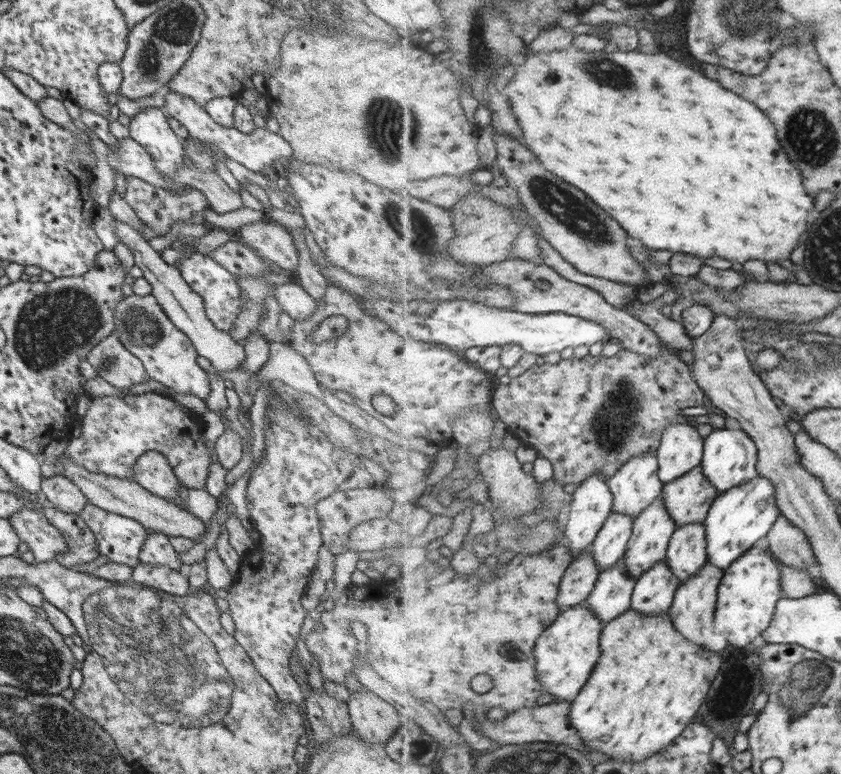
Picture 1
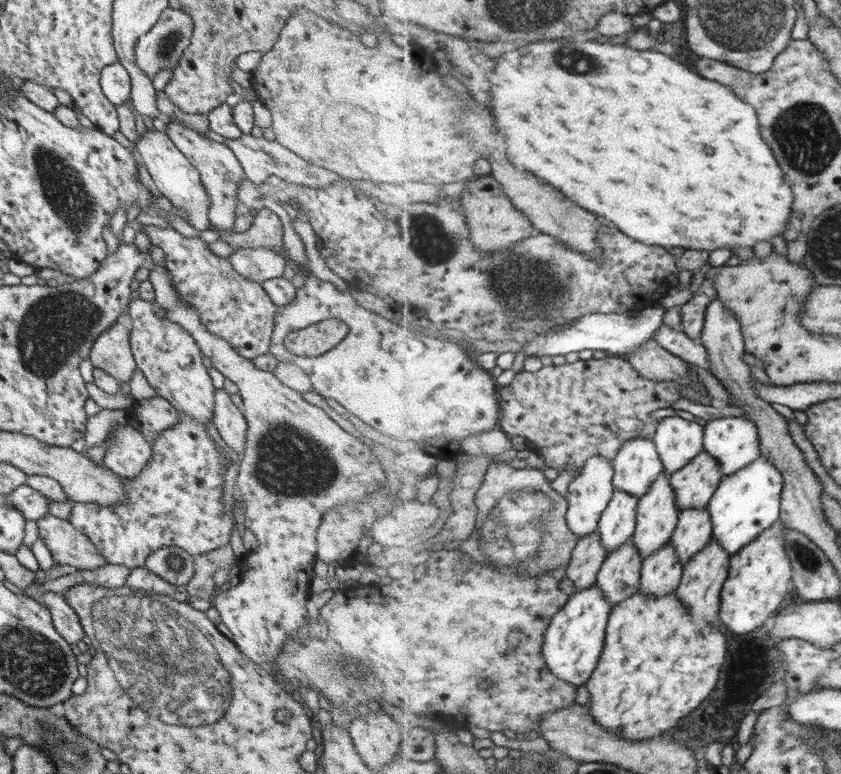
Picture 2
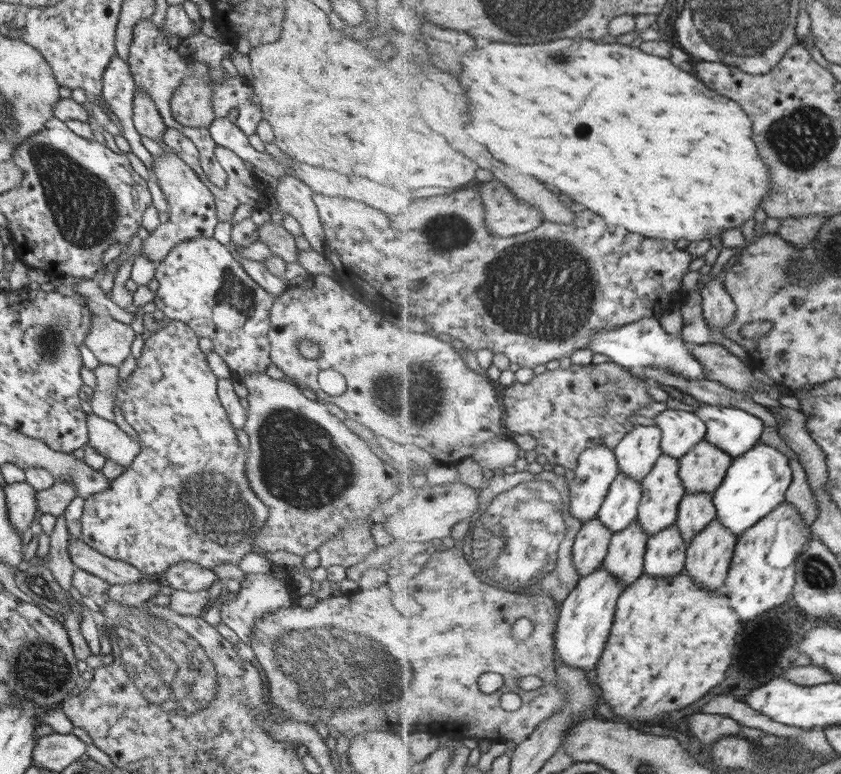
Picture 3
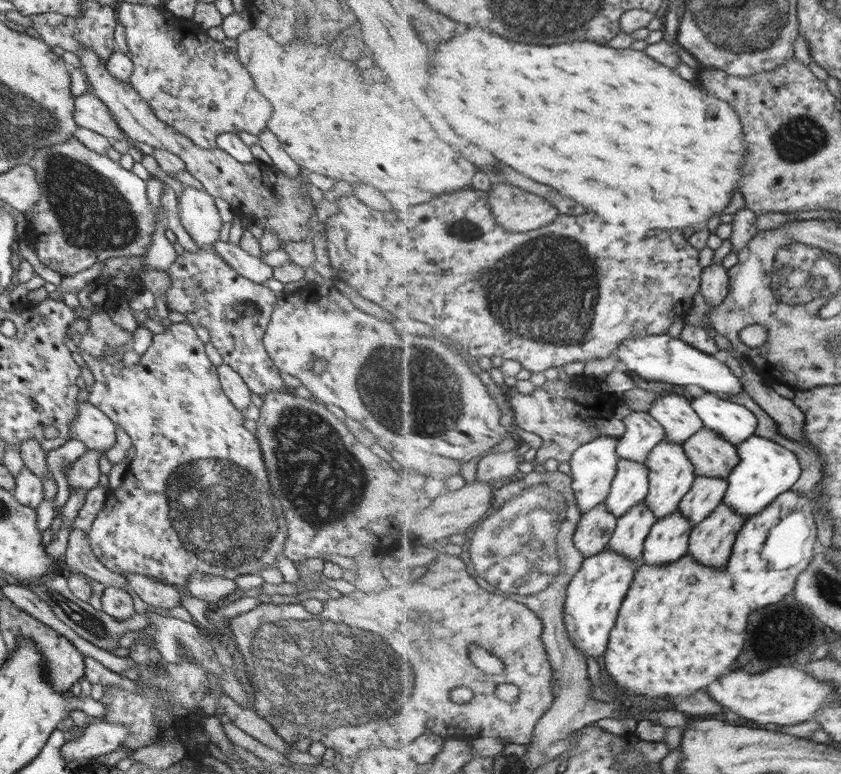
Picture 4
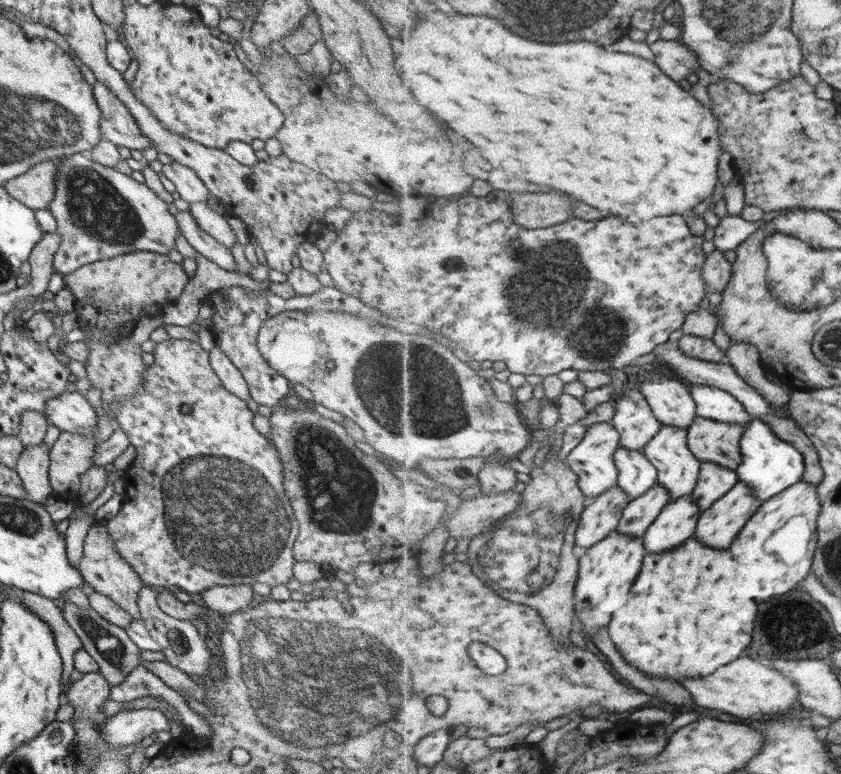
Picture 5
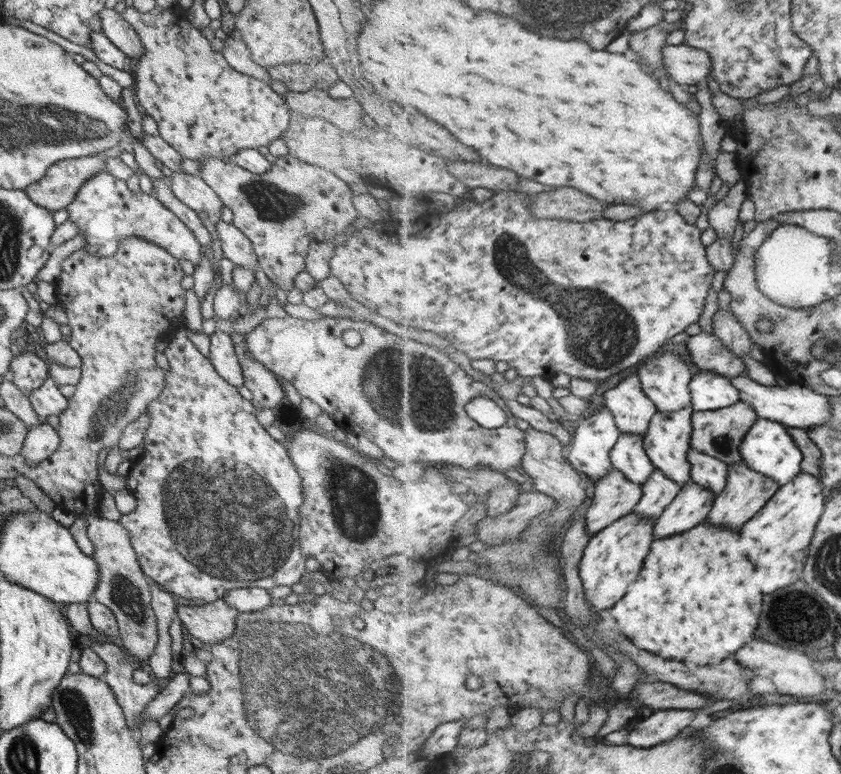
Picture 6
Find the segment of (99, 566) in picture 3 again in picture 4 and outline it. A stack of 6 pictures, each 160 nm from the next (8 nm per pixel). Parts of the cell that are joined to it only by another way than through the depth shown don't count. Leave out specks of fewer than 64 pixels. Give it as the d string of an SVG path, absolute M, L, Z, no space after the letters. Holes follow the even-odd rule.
M124 572L123 576L128 580L131 592L135 592L138 598L155 608L170 610L179 605L180 598L173 584L161 583L153 578Z

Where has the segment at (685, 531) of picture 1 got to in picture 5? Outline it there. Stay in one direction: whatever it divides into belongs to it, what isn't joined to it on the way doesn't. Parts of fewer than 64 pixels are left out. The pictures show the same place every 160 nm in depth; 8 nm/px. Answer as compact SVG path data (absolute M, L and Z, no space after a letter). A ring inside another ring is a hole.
M701 461L700 481L692 495L694 501L701 507L702 512L705 512L732 488L735 488L740 478L737 471L726 466Z

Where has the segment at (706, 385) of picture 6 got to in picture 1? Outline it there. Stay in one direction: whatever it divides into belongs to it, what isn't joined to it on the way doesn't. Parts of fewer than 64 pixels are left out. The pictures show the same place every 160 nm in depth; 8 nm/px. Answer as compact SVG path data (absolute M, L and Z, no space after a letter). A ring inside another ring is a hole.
M742 428L714 429L704 438L704 460L702 469L705 476L718 488L719 494L735 489L744 482L756 479L758 470L758 448L756 442Z

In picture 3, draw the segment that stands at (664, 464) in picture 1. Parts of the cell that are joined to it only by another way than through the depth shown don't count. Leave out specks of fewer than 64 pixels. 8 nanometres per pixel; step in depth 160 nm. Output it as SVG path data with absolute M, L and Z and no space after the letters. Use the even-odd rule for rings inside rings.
M666 409L656 416L655 424L662 430L662 450L678 459L705 440L708 433L707 423L695 412Z

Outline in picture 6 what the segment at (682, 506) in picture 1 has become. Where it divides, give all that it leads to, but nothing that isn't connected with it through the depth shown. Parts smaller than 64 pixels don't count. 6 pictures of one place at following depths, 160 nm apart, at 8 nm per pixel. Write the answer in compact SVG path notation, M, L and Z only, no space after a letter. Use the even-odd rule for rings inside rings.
M741 400L728 409L713 410L707 412L694 412L692 423L694 431L692 434L692 449L713 455L723 462L730 464L743 461L741 445L745 435L757 422L757 412L751 404Z

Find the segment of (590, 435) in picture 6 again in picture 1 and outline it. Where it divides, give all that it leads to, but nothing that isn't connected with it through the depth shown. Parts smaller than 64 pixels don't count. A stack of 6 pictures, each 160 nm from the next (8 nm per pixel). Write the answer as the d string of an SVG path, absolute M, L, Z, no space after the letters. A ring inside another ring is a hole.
M593 473L587 480L582 481L572 494L572 501L568 512L568 521L564 530L567 543L575 558L591 549L605 521L614 511L614 496L606 476L603 473Z

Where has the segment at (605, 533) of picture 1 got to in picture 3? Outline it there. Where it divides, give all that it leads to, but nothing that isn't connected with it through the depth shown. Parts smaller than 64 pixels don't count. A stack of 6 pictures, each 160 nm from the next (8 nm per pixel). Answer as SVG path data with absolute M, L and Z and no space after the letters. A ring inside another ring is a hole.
M620 471L601 507L600 519L614 534L627 529L639 517L638 510L643 494L642 482Z

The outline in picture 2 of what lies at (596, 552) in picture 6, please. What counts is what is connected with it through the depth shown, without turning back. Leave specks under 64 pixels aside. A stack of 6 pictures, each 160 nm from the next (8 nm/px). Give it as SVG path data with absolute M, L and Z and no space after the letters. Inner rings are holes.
M595 584L591 589L572 593L564 608L553 618L545 634L543 651L549 670L561 681L579 687L592 678L604 653L612 608L605 593Z

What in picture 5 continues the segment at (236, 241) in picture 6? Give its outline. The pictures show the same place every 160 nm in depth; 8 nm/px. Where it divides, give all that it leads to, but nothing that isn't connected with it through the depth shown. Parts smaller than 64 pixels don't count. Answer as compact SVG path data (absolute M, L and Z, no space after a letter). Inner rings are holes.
M206 202L192 203L187 213L191 213L199 228L210 234L219 244L225 245L225 248L230 249L236 243L237 238L225 221L226 215L211 211Z

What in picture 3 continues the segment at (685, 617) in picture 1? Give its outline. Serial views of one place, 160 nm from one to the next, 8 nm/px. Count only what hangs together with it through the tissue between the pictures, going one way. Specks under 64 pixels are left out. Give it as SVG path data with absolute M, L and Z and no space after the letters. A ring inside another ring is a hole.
M717 518L688 545L685 573L707 590L723 586L732 566L738 536Z

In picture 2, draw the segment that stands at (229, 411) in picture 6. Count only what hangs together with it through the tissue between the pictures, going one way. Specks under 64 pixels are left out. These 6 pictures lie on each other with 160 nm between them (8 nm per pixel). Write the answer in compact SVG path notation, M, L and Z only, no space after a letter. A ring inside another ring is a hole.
M139 298L127 304L130 351L136 368L142 372L148 385L154 388L156 396L167 400L177 411L177 422L168 429L161 430L154 438L150 444L152 457L149 457L144 469L141 469L136 477L121 478L124 499L117 501L116 505L104 507L71 501L71 514L67 520L89 539L108 564L130 569L143 567L150 552L164 546L177 546L191 556L221 548L228 544L231 529L235 527L232 507L224 512L221 502L223 474L226 470L223 467L224 458L207 433L207 422L212 421L213 416L214 388L205 366L201 363L203 354L187 331L164 316L157 316L153 307L153 301L147 302Z

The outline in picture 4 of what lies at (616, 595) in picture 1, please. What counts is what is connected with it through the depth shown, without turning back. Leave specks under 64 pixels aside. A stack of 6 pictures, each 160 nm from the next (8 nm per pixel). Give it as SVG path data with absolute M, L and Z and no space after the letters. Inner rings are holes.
M641 501L625 516L618 519L618 525L609 546L631 560L645 564L644 544L658 519L649 505Z

